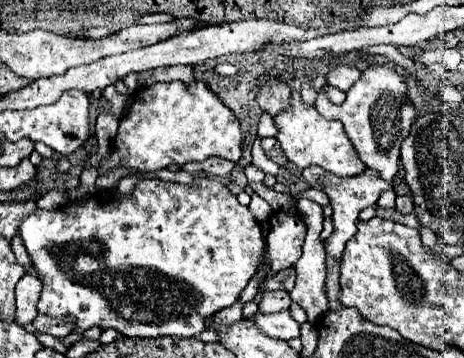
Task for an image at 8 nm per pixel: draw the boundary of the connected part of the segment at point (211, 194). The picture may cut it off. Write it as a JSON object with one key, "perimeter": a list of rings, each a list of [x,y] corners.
{"perimeter":[[[143,178],[131,194],[123,196],[117,190],[103,190],[97,194],[91,194],[85,202],[71,202],[65,204],[59,210],[35,210],[31,216],[23,220],[19,226],[19,234],[23,238],[23,244],[27,248],[31,266],[37,270],[37,278],[41,280],[41,298],[37,302],[39,314],[47,314],[51,318],[75,318],[75,330],[89,330],[93,326],[101,326],[103,330],[113,328],[123,336],[131,338],[157,338],[157,336],[197,336],[205,330],[205,320],[219,312],[221,308],[227,308],[239,300],[239,294],[247,286],[247,282],[253,278],[259,266],[259,252],[263,248],[263,236],[261,236],[261,226],[249,214],[249,208],[239,204],[237,198],[217,180],[211,178],[197,178],[195,186],[183,186],[175,182],[163,182],[163,180],[149,180]]]}

